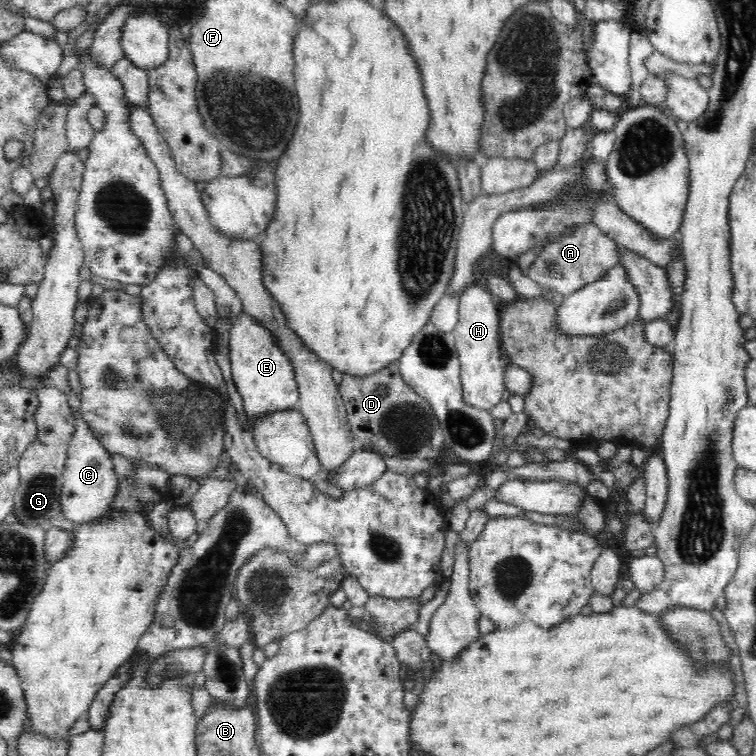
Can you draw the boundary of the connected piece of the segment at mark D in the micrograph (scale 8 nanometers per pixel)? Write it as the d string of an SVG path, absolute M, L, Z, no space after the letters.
M396 362L368 376L346 374L338 385L338 390L347 410L351 431L361 449L365 450L366 446L373 446L381 454L398 458L436 459L440 454L443 439L439 420L433 414L430 403L402 378Z

